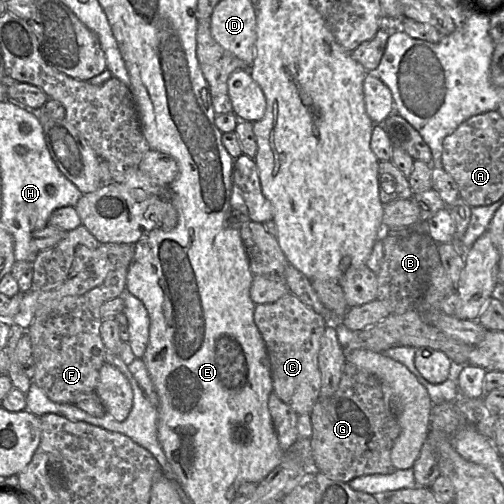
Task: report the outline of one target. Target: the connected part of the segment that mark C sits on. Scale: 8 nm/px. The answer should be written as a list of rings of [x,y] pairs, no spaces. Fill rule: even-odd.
[[[291,292],[275,302],[256,305],[254,322],[266,344],[273,392],[297,414],[310,414],[320,396],[318,354],[328,322]]]

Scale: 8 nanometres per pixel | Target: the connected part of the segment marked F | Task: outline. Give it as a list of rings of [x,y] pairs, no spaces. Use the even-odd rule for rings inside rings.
[[[117,267],[107,275],[102,284],[88,292],[52,301],[36,311],[27,330],[32,341],[35,361],[35,374],[31,382],[39,386],[53,402],[75,405],[80,397],[96,392],[100,369],[106,362],[106,348],[100,334],[101,307],[110,299],[120,297],[126,290],[127,271],[127,267]]]

